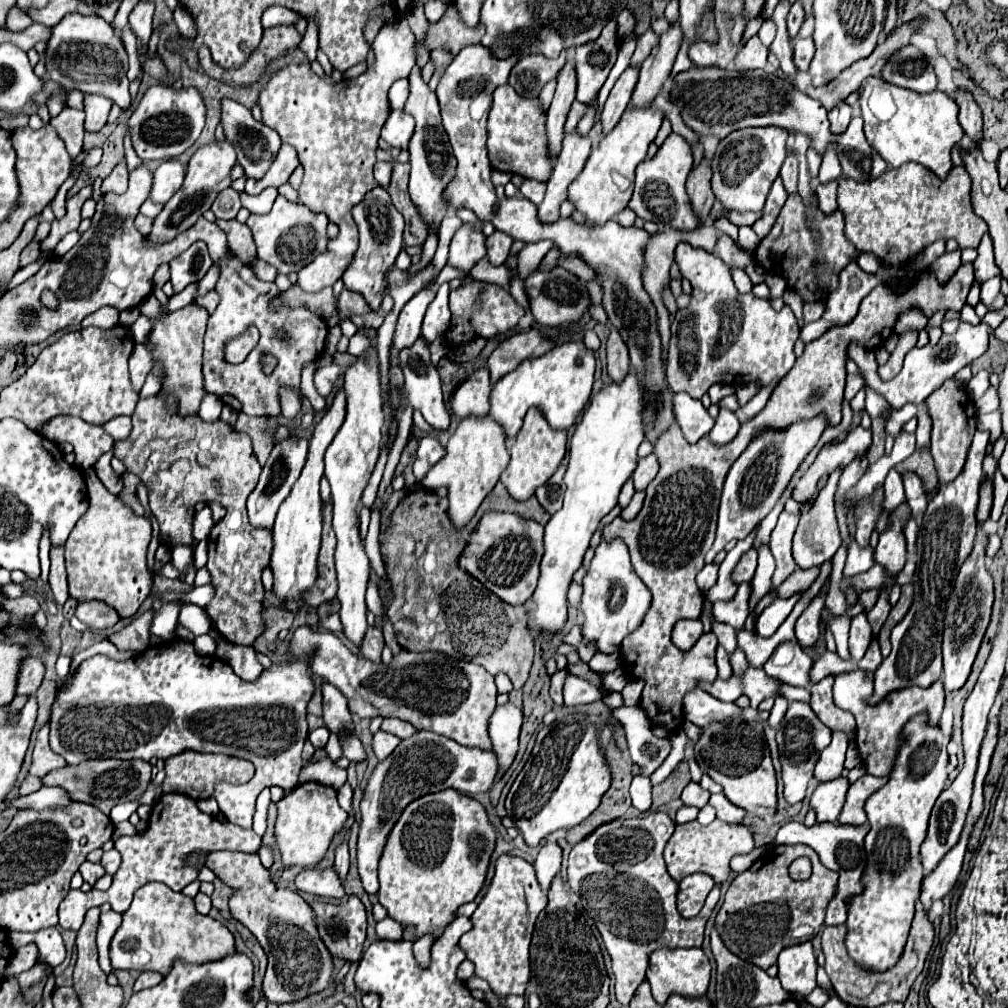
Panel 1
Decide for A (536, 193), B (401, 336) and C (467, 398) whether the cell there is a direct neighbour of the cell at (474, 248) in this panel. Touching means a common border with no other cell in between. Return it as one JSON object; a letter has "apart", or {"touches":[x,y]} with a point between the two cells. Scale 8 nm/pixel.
{"A":"apart","B":{"touches":[456,268]},"C":"apart"}

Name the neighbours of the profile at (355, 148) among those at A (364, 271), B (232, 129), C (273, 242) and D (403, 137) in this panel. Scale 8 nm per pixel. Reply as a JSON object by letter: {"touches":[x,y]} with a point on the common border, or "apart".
{"A":{"touches":[356,227]},"B":{"touches":[273,130]},"C":{"touches":[315,210]},"D":{"touches":[383,123]}}

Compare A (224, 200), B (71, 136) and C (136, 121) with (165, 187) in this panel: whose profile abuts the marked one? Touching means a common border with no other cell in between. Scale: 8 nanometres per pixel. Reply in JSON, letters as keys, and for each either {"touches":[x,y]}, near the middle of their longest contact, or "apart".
{"A":"apart","B":"apart","C":{"touches":[164,160]}}

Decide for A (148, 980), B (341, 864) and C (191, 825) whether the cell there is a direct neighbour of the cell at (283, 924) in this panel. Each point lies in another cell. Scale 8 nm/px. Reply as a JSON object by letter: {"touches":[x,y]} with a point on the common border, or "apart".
{"A":"apart","B":"apart","C":{"touches":[234,851]}}

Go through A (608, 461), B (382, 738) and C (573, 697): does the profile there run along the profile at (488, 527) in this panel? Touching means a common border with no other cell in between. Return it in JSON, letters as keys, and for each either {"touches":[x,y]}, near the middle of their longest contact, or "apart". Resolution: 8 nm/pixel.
{"A":{"touches":[539,561]},"B":"apart","C":"apart"}

